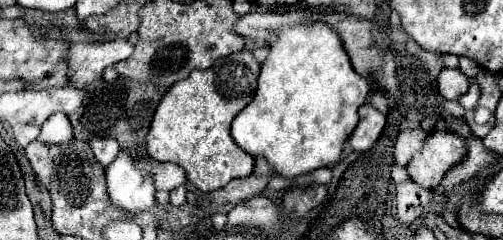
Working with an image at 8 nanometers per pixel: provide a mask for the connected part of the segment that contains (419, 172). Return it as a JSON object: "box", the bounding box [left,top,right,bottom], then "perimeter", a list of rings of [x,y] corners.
{"box":[407,130,467,190],"perimeter":[[[433,130],[419,154],[407,164],[413,182],[427,190],[435,190],[449,168],[463,162],[467,156],[467,140],[449,130]]]}

